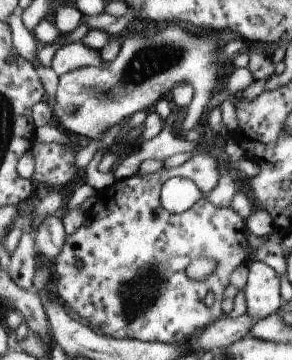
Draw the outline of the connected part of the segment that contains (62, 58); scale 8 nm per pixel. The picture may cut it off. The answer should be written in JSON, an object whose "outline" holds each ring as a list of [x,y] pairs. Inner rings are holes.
{"outline":[[[68,42],[64,44],[52,58],[52,68],[62,76],[80,70],[80,68],[102,68],[104,58],[102,52],[88,48],[84,42]]]}

